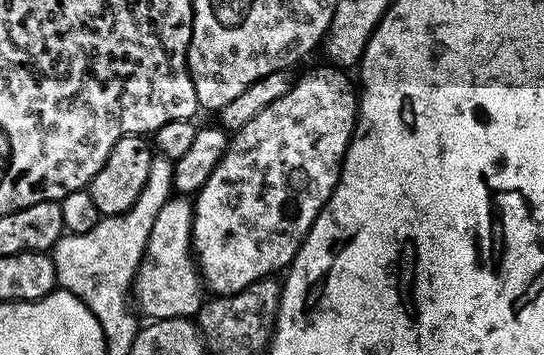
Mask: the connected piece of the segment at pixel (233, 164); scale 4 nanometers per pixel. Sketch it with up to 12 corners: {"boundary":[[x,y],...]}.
{"boundary":[[310,69],[195,193],[209,293],[287,269],[340,181],[358,88]]}

